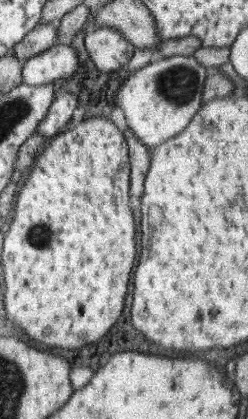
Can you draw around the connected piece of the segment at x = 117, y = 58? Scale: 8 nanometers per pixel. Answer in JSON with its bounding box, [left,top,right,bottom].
[84,26,135,72]

